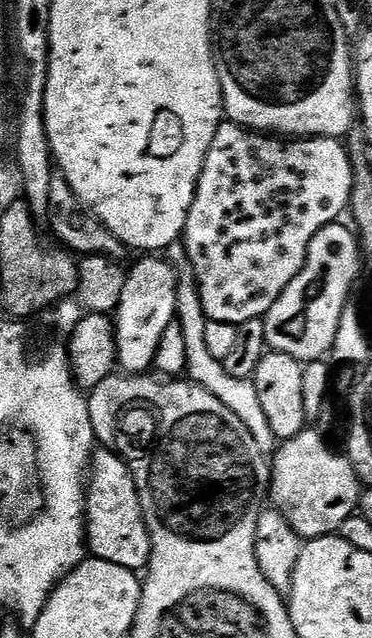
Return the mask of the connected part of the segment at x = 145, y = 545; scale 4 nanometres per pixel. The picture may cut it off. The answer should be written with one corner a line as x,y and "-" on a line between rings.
105,447
95,448
90,459
88,484
84,489
84,541
88,546
89,556
99,557
108,563
116,563
116,567
142,571
150,564
150,536
140,507
140,495
136,491
136,483
125,461
117,453

